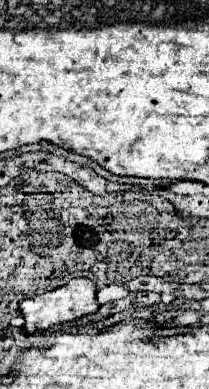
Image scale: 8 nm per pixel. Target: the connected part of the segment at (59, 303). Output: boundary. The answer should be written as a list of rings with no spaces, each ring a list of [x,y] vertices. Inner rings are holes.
[[[76,277],[76,279],[70,279],[66,285],[62,287],[56,287],[48,293],[42,293],[42,295],[36,295],[36,297],[30,297],[30,299],[22,299],[20,301],[20,313],[24,317],[24,329],[28,333],[34,333],[34,331],[44,331],[44,329],[50,329],[54,325],[62,325],[62,323],[68,323],[68,321],[74,321],[82,315],[88,315],[88,313],[96,313],[98,311],[98,301],[96,301],[96,289],[94,289],[94,281],[92,279],[86,279],[86,277]]]

